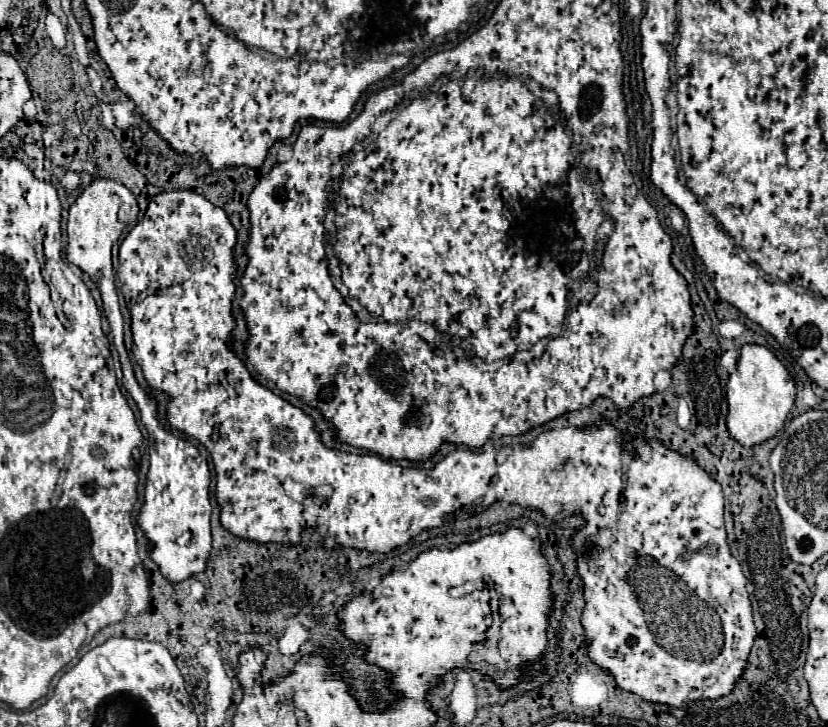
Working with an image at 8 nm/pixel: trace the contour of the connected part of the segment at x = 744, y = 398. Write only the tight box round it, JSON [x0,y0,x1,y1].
[726,345,796,447]

